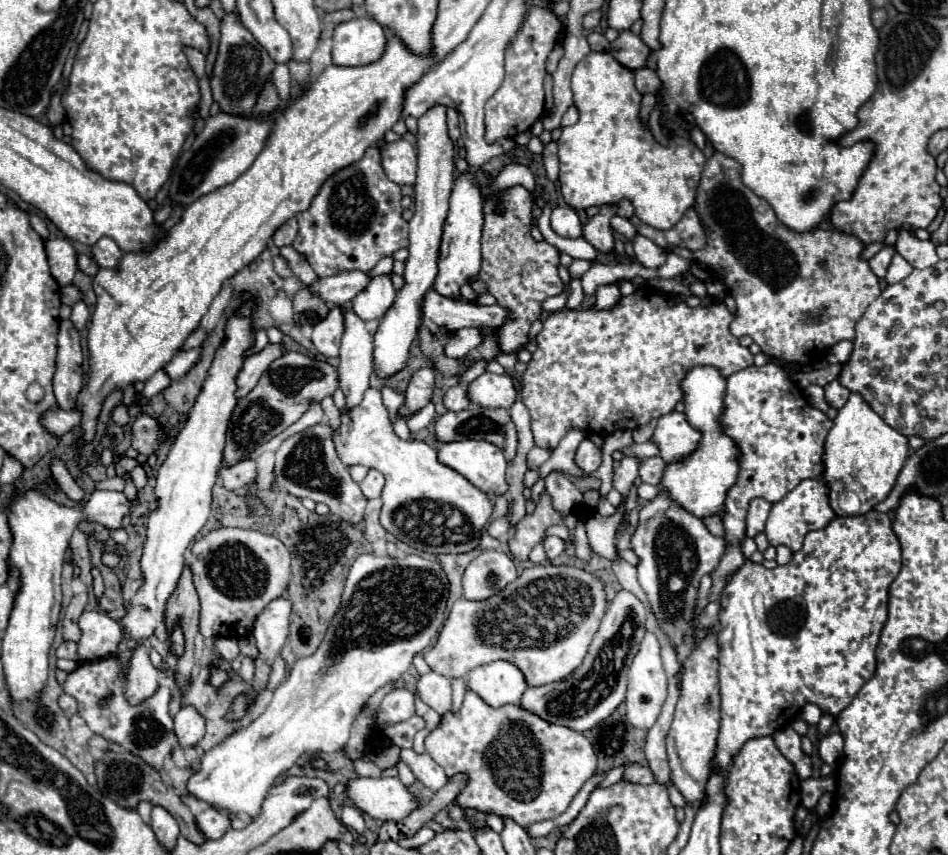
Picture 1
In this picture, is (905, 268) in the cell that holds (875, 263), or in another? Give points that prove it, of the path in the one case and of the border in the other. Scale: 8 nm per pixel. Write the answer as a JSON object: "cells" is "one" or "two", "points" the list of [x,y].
{"cells":"two","points":[[884,282],[888,266],[890,265],[892,256],[895,254],[895,252]]}

